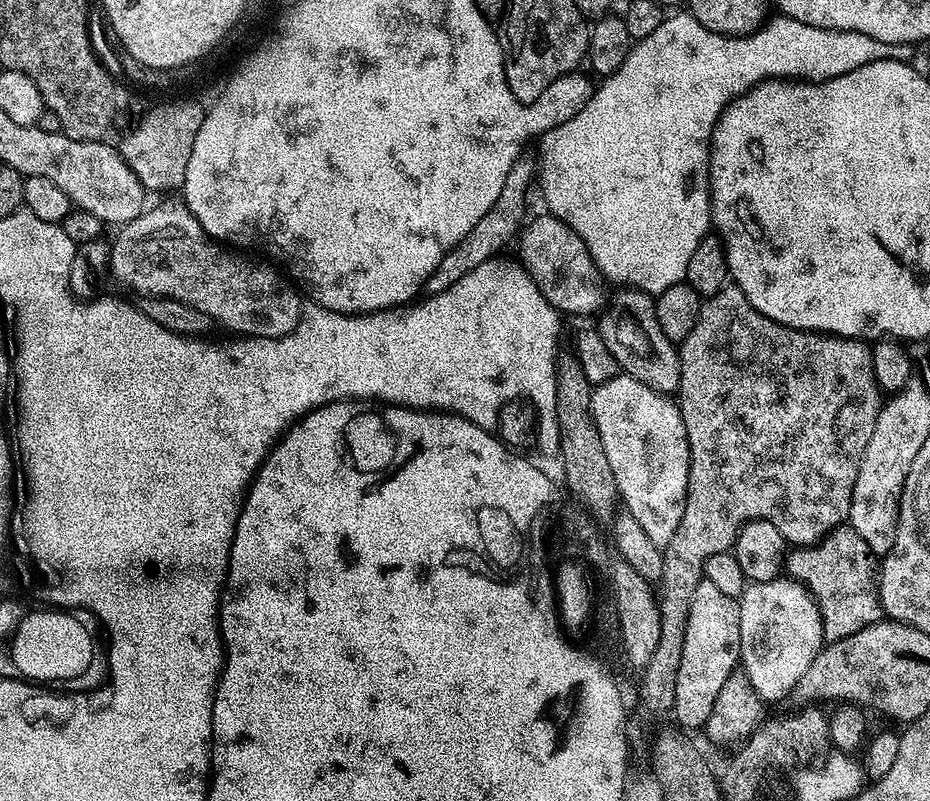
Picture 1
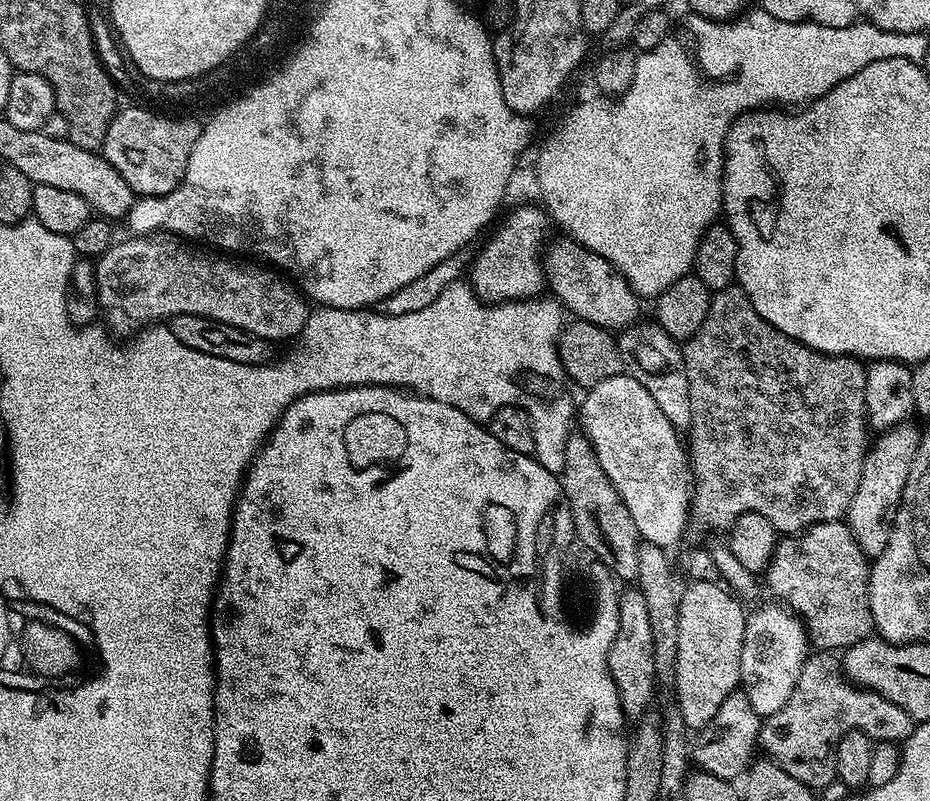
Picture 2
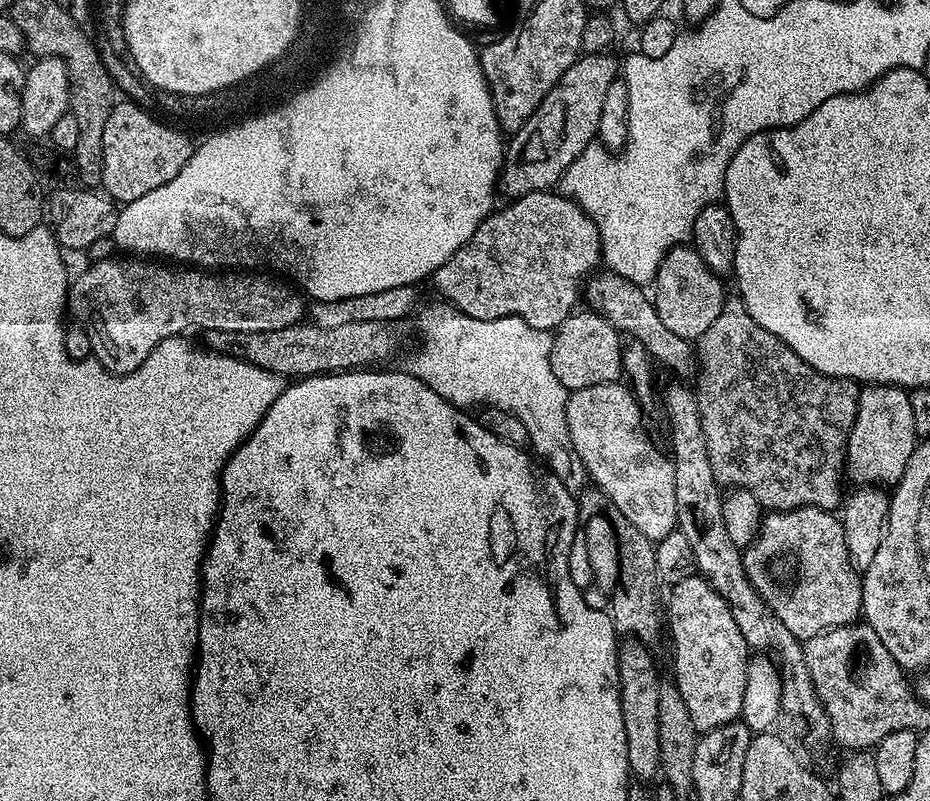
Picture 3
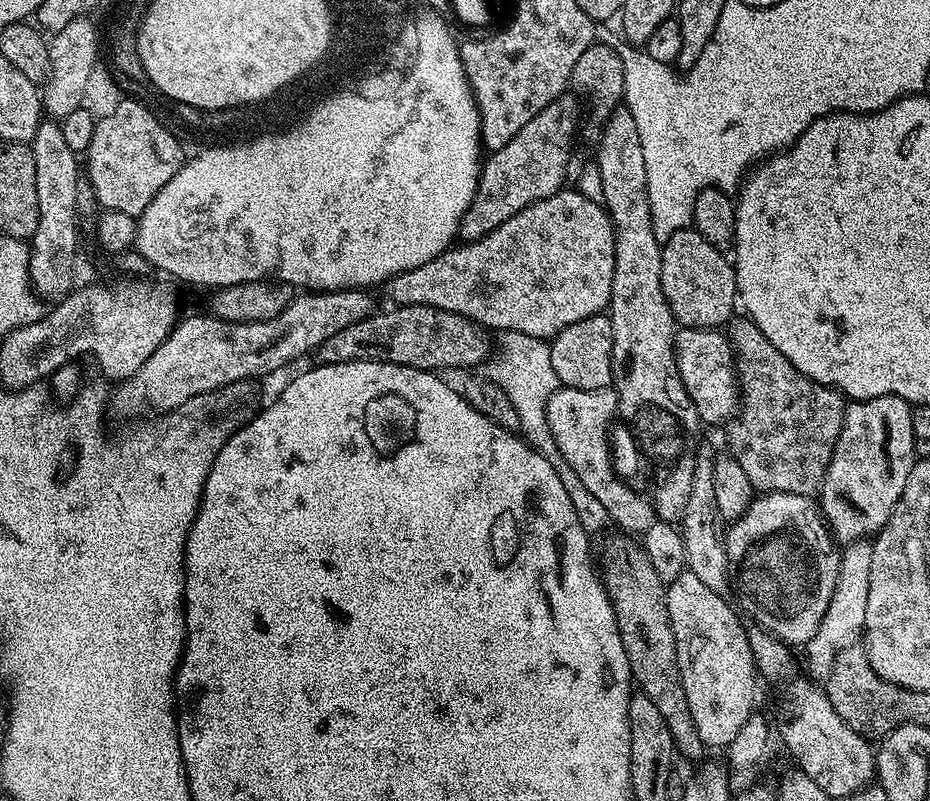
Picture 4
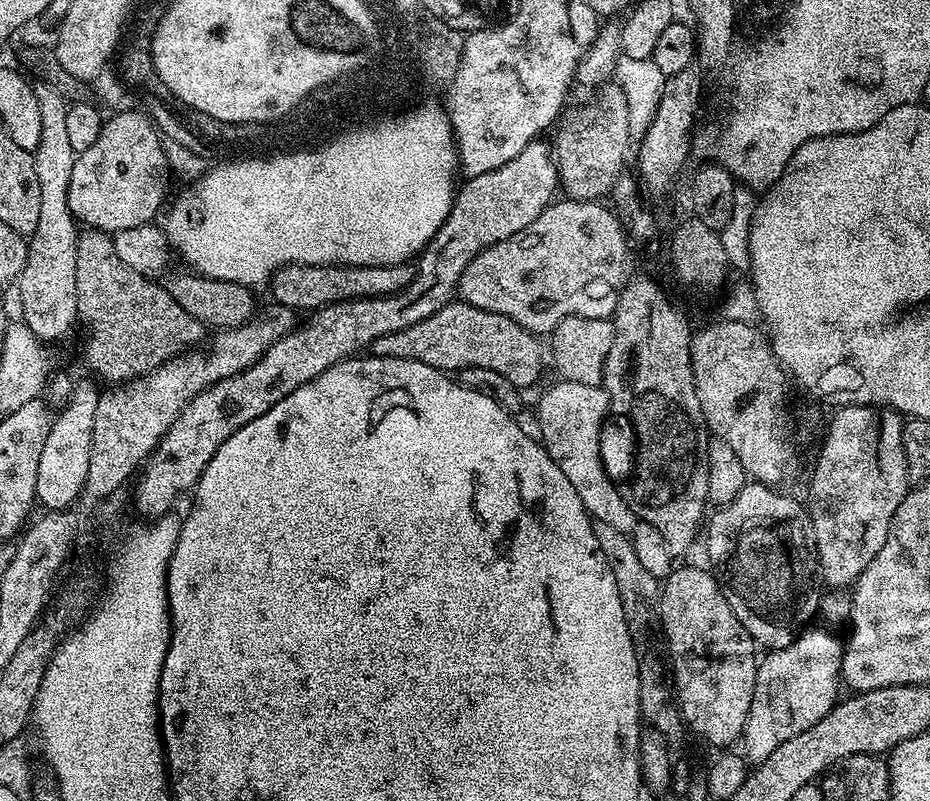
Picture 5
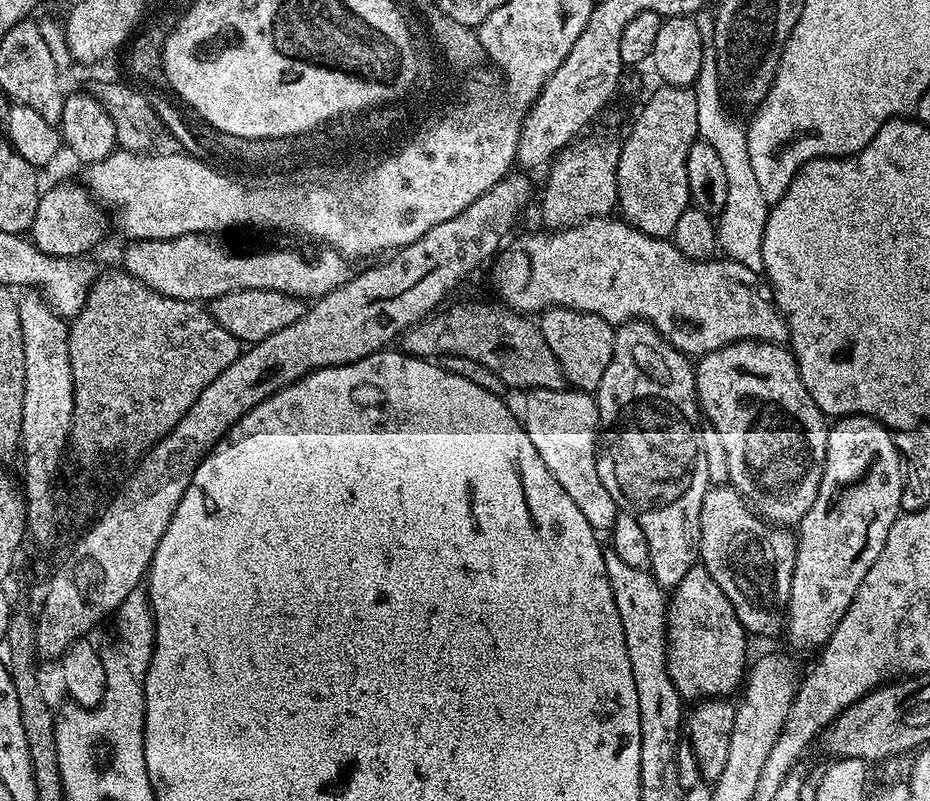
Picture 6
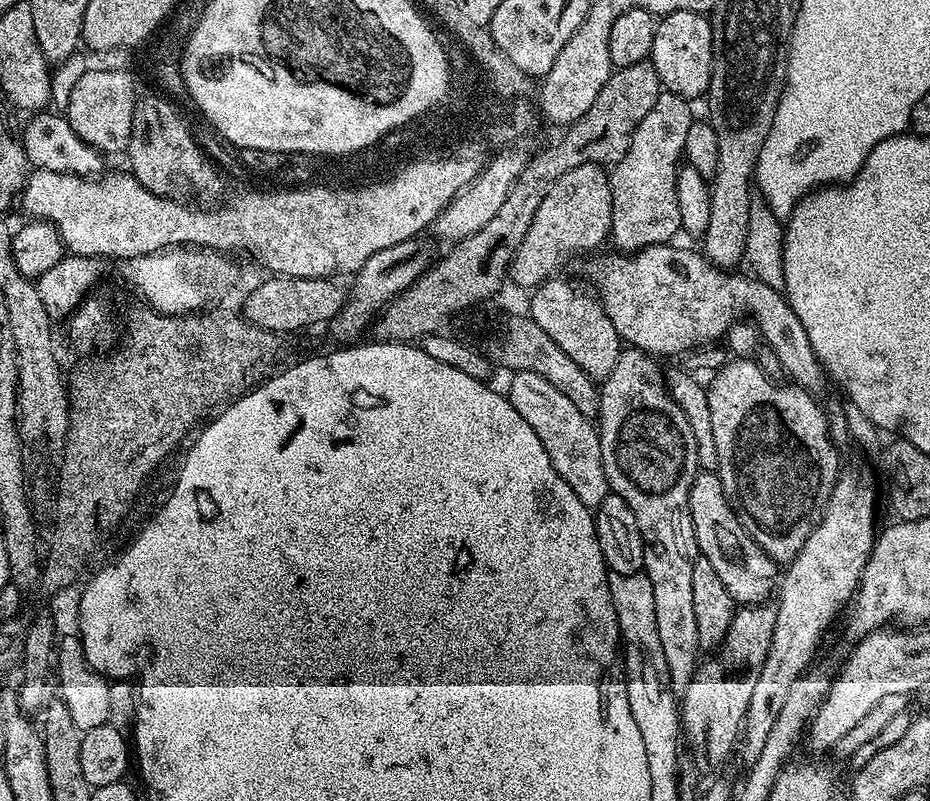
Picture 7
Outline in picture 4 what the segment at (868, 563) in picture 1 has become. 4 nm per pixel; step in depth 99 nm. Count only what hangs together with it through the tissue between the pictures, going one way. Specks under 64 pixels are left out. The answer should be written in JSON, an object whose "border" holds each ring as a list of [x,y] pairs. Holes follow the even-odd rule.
{"border":[[[765,492],[757,495],[751,506],[737,520],[731,521],[727,525],[726,535],[724,537],[726,546],[726,558],[728,559],[728,571],[730,573],[730,584],[744,601],[738,604],[739,611],[743,613],[749,621],[757,628],[763,628],[764,631],[775,636],[776,639],[784,641],[789,646],[807,645],[810,638],[820,629],[822,618],[830,606],[830,598],[834,594],[834,582],[838,582],[838,566],[840,565],[841,549],[828,528],[828,522],[824,519],[824,513],[820,511],[819,503],[812,496],[803,496],[802,494],[786,494],[785,492]]]}

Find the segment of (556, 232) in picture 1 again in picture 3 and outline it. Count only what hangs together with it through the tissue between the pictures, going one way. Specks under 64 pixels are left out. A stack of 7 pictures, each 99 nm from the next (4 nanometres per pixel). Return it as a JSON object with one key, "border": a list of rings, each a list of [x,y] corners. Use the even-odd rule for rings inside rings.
{"border":[[[600,270],[587,281],[586,304],[593,312],[597,312],[602,318],[606,318],[625,337],[633,338],[644,345],[649,356],[657,365],[662,364],[673,372],[673,377],[688,378],[697,371],[698,361],[694,355],[693,341],[686,338],[678,338],[678,334],[671,332],[658,318],[655,303],[650,299],[643,287],[637,286],[626,278],[622,278],[617,272]]]}

